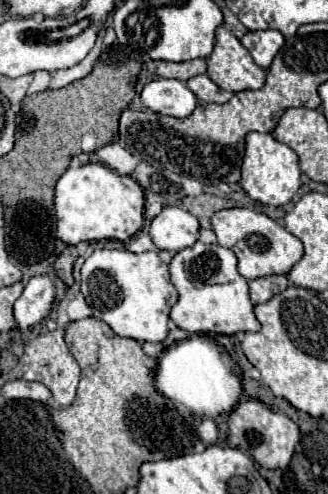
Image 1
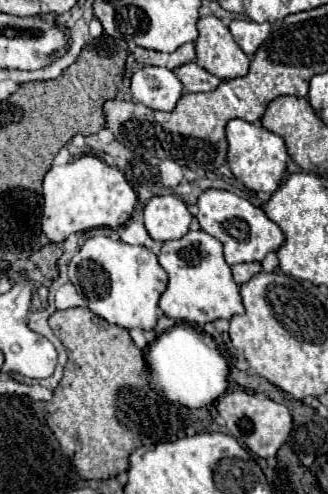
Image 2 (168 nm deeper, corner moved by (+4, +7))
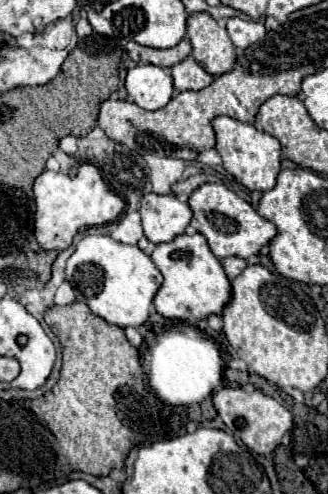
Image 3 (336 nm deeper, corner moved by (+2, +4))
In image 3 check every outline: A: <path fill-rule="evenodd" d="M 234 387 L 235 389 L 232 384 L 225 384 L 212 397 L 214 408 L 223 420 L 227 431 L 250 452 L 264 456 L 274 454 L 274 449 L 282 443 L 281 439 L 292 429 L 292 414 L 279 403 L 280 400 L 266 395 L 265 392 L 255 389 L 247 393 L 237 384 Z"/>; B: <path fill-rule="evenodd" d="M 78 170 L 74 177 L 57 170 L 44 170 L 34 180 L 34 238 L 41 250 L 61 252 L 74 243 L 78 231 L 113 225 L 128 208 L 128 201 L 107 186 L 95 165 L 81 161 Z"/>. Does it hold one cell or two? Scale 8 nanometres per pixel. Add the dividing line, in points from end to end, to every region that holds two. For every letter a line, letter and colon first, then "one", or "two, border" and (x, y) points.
A: one
B: one

